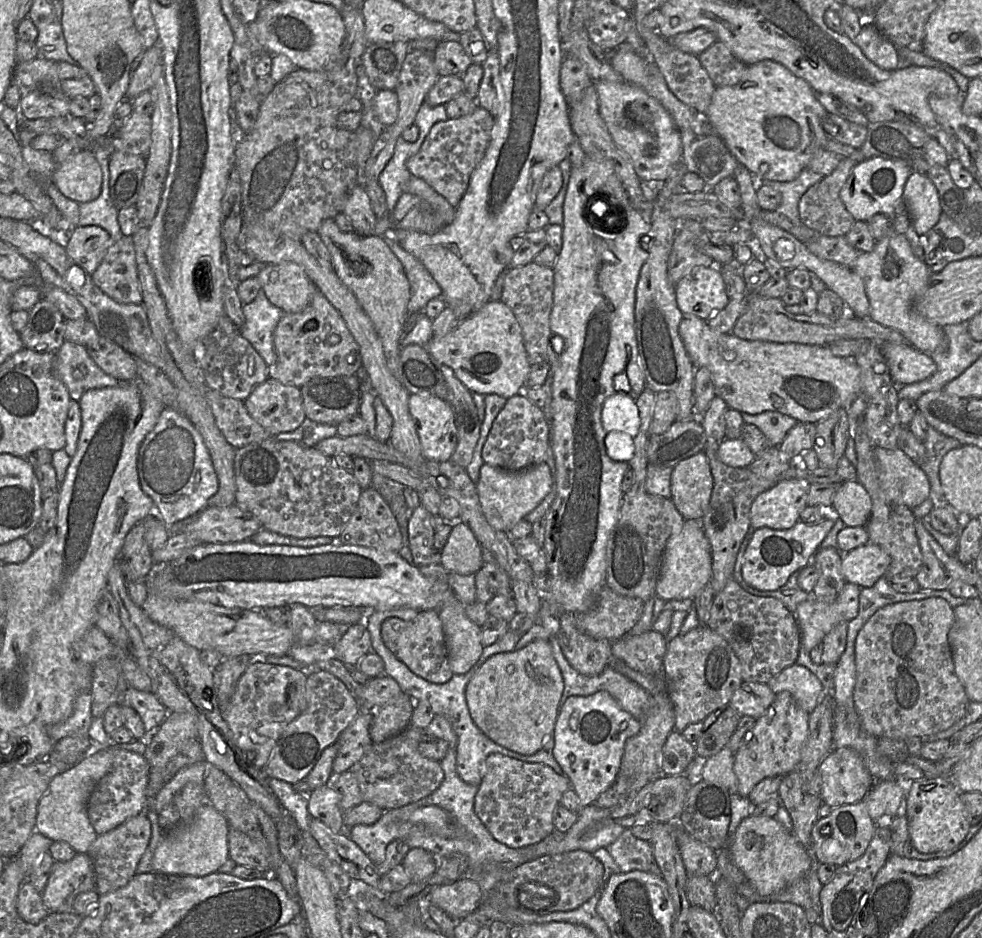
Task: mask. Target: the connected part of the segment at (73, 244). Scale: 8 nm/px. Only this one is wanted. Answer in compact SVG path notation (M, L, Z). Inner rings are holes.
M99 226L75 227L71 230L67 244L67 255L88 274L92 275L112 242L109 233Z

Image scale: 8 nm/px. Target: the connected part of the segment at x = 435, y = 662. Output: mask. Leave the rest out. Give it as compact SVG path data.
M438 610L419 611L418 615L409 621L399 618L388 618L382 623L381 635L386 647L416 675L434 683L444 684L454 675L450 669L442 622Z

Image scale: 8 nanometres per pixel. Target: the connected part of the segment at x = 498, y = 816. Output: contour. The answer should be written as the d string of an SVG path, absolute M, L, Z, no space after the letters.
M493 753L486 759L486 773L475 797L474 810L495 840L510 848L536 844L554 830L553 812L560 804L565 791L571 788L566 775L557 774L551 767L540 763L528 763Z

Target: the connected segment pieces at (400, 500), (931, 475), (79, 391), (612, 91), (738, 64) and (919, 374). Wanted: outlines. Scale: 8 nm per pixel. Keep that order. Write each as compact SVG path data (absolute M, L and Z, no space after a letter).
M372 473L371 488L375 489L387 502L397 520L401 532L402 528L406 528L406 522L409 517L408 513L413 511L406 504L403 495L404 487L404 485L381 474Z
M928 427L926 439L924 440L926 449L925 460L920 466L926 474L931 491L930 498L933 501L933 508L945 508L954 510L953 506L947 502L940 482L940 464L946 453L962 444L953 437L941 434L932 427Z
M65 340L54 355L53 371L66 386L72 400L79 401L90 389L127 382L106 374L89 356L84 345Z
M594 82L602 117L616 146L630 159L638 177L647 185L647 199L682 161L680 132L665 107L639 86L623 82Z
M718 40L701 52L698 59L715 87L737 84L747 67Z
M882 343L880 348L888 362L890 377L897 388L922 381L937 370L932 357L911 344Z

